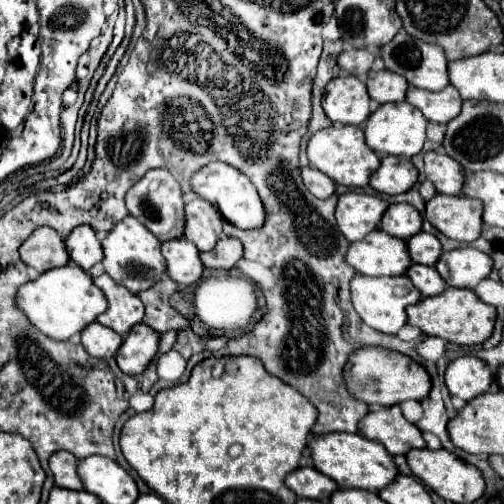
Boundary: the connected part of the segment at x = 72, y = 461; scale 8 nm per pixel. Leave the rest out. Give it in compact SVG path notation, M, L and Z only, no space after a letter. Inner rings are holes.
M54 452L50 458L50 470L54 474L54 482L60 488L70 488L70 490L84 490L84 484L76 472L78 460L70 452Z

